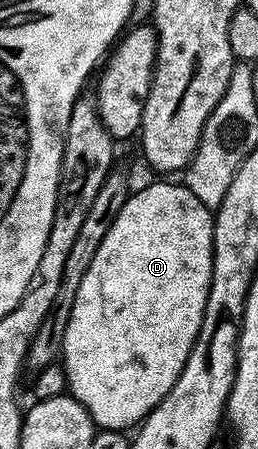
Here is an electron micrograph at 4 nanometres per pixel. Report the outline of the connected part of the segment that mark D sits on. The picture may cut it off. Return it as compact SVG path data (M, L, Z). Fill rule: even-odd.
M148 184L131 193L127 202L118 210L118 218L114 218L114 226L110 226L106 238L102 238L102 246L98 246L98 254L94 254L94 262L90 262L90 270L86 270L86 278L82 278L82 286L78 286L78 294L74 298L74 310L70 310L70 322L66 322L64 335L64 351L62 363L64 373L68 375L67 391L90 414L93 424L100 430L135 429L152 413L170 394L174 382L182 374L182 366L186 366L186 358L190 358L190 350L198 338L198 330L202 326L202 318L206 314L206 298L212 285L212 239L214 238L213 209L208 208L185 187L177 184Z

